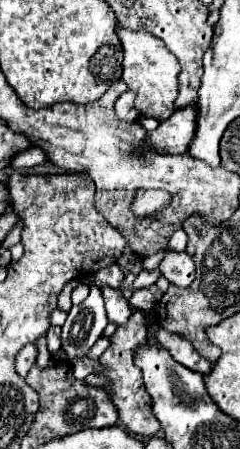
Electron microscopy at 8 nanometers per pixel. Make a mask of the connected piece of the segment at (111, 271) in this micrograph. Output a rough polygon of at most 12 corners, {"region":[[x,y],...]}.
{"region":[[117,263],[93,274],[95,284],[120,289],[124,274]]}

